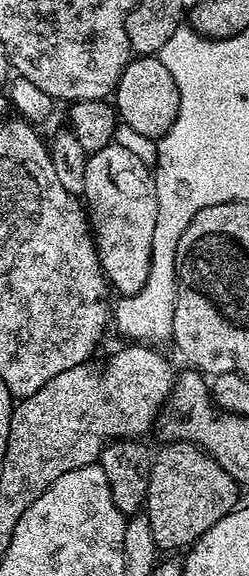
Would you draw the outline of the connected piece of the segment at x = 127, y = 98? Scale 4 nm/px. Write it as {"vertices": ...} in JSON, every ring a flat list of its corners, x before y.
{"vertices":[[158,55,135,56,127,63,117,82,113,104,122,123,133,126,133,130,137,130,137,134,145,134,145,138,158,141,159,137,164,136,169,130,169,126,173,126,177,118,179,109,177,82,173,82,173,74,165,70]]}

